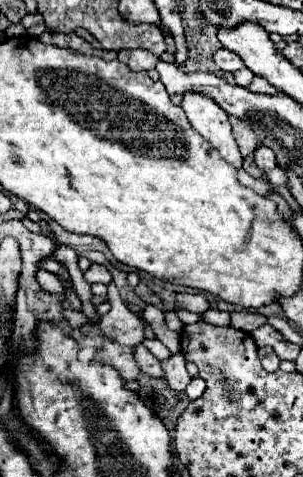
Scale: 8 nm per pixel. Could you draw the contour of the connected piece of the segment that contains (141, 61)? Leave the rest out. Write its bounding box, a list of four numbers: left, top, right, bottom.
[118,50,160,70]

